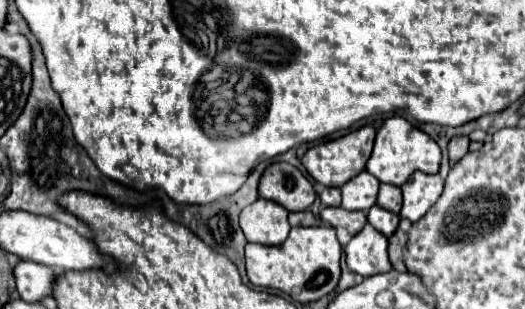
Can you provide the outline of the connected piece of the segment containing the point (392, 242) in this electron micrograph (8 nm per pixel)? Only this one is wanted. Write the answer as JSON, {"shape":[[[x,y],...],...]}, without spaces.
{"shape":[[[401,219],[401,223],[399,223],[397,231],[395,231],[395,233],[388,238],[389,259],[391,259],[393,269],[395,269],[395,271],[399,271],[399,273],[405,273],[405,271],[407,271],[407,269],[405,269],[405,265],[403,265],[401,251],[403,251],[405,243],[407,243],[407,231],[409,231],[409,227],[411,227],[411,221]]]}

